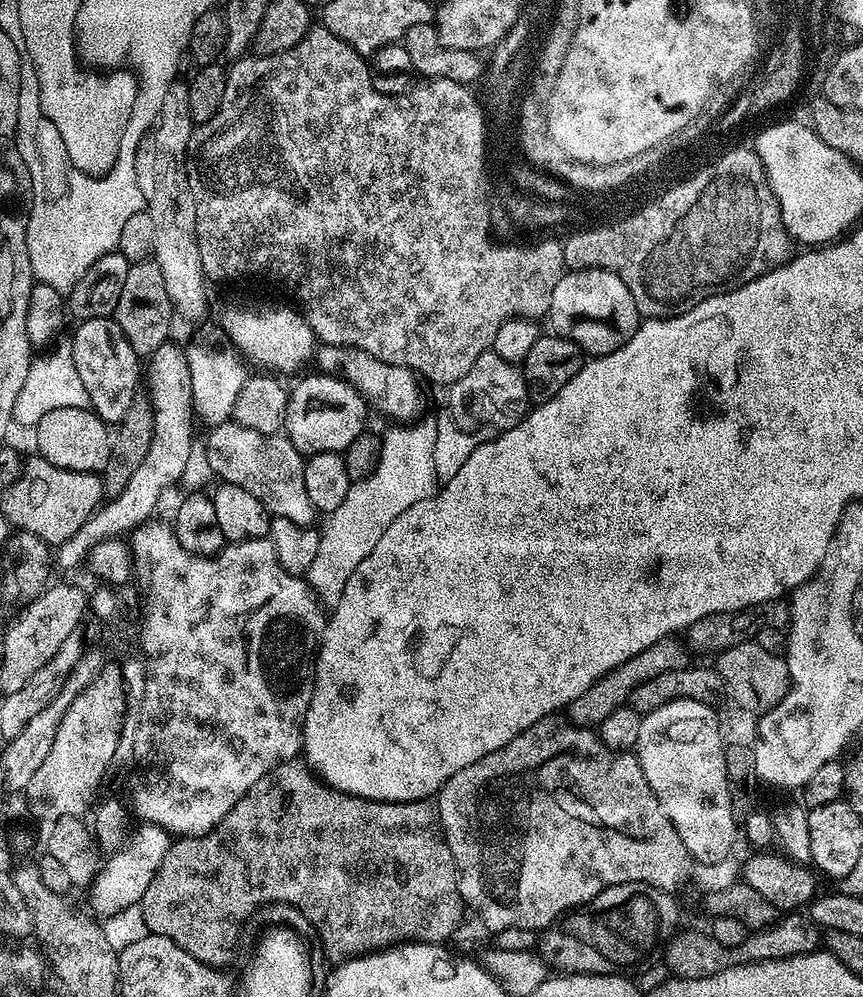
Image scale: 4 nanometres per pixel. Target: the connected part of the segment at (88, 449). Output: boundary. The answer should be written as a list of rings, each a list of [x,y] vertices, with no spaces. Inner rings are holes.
[[[63,407],[50,410],[34,426],[33,434],[36,442],[35,451],[58,469],[98,474],[104,470],[109,461],[112,449],[111,431],[91,409]]]

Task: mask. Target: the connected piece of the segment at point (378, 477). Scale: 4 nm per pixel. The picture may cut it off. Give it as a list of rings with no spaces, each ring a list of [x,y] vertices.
[[[429,418],[425,424],[415,423],[413,426],[392,426],[388,433],[383,433],[380,446],[380,461],[376,469],[365,480],[357,480],[346,490],[346,498],[338,510],[327,513],[324,528],[319,529],[319,542],[314,562],[311,562],[306,579],[317,600],[325,609],[331,610],[338,606],[342,598],[342,590],[346,590],[346,582],[350,582],[350,574],[358,570],[358,562],[378,546],[378,538],[386,534],[386,526],[402,514],[414,502],[422,502],[422,498],[430,498],[436,493],[438,481],[434,470],[434,438],[436,437],[435,419]]]

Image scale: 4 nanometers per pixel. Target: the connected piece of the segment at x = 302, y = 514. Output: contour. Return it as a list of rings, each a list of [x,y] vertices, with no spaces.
[[[235,422],[217,426],[211,434],[206,440],[208,460],[223,483],[240,486],[254,495],[273,517],[288,518],[301,527],[311,527],[315,523],[313,520],[318,513],[306,493],[305,459],[286,436],[259,434]]]

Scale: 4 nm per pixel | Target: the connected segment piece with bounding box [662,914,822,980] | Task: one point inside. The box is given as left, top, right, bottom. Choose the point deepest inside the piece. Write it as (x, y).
(688, 954)

